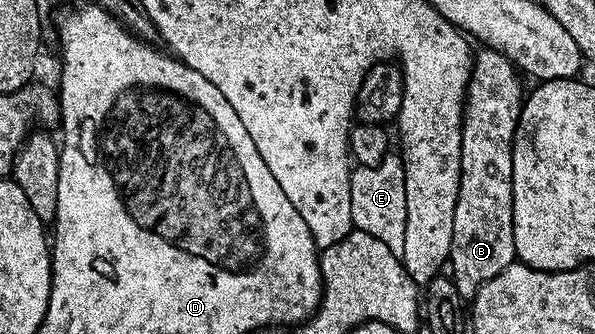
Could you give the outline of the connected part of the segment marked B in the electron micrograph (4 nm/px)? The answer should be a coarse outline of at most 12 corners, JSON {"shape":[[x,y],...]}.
{"shape":[[474,53],[449,275],[465,298],[517,260],[519,69]]}

